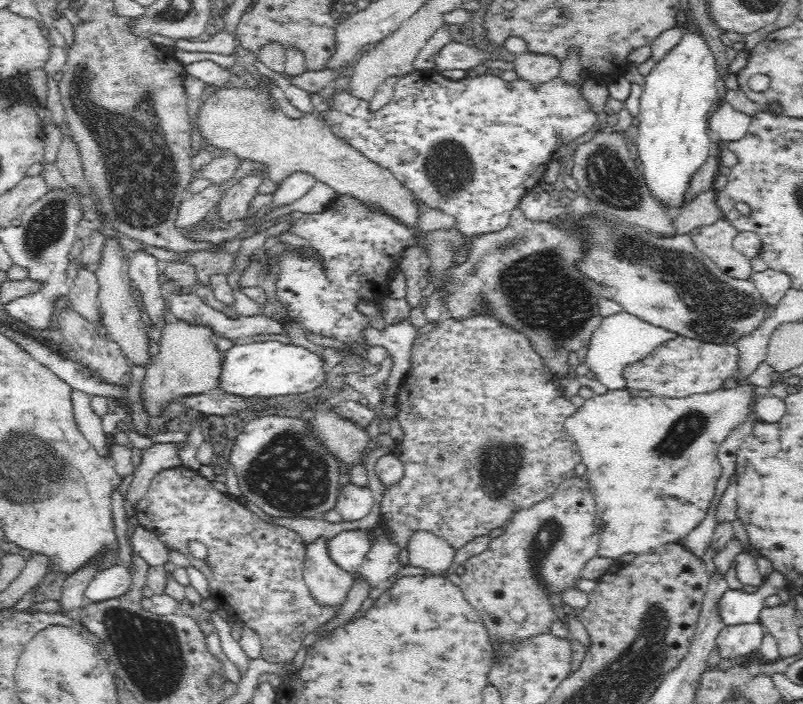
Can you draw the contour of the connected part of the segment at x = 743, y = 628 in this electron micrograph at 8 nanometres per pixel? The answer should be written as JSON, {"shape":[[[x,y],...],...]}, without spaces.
{"shape":[[[758,621],[725,624],[718,631],[715,644],[722,658],[744,663],[747,656],[760,648],[765,633]]]}

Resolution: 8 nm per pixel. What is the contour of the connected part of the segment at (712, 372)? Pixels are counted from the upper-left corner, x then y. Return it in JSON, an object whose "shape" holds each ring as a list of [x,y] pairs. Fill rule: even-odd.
{"shape":[[[673,333],[672,337],[656,345],[647,355],[626,363],[621,377],[626,391],[648,390],[657,397],[683,397],[692,393],[716,390],[738,370],[737,344],[712,343]]]}

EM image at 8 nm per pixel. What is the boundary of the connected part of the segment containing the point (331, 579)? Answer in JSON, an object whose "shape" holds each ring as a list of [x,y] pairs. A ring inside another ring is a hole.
{"shape":[[[326,538],[305,543],[302,581],[314,604],[338,607],[346,600],[354,581],[325,553]]]}

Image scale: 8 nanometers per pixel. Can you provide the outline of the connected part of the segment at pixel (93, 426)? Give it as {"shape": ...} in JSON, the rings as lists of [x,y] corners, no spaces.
{"shape":[[[75,394],[71,397],[71,405],[78,430],[88,439],[98,456],[109,458],[107,433],[102,427],[102,417],[94,413],[90,405],[90,397],[84,394]]]}

